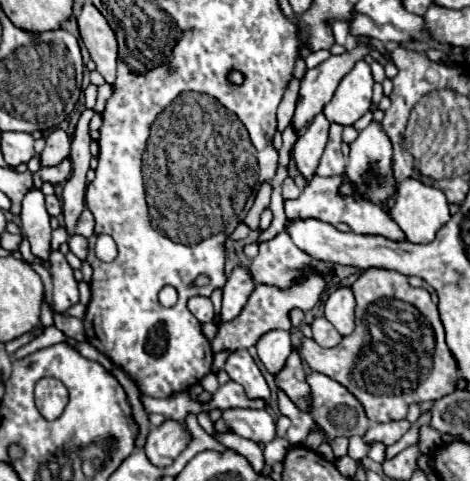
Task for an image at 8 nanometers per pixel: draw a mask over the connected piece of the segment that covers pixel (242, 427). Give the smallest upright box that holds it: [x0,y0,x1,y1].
[223,409,277,443]

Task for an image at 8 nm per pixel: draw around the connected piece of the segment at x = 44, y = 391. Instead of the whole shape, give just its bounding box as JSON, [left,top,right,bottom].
[35,377,69,421]

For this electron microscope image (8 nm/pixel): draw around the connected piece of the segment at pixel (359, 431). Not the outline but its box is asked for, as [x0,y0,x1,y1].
[307,373,369,437]

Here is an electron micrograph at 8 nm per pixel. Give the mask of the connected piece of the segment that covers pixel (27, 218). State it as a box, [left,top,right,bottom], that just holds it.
[21,189,51,269]

